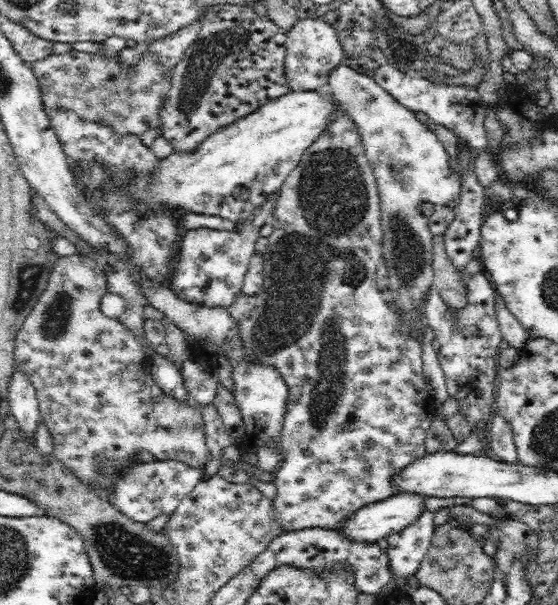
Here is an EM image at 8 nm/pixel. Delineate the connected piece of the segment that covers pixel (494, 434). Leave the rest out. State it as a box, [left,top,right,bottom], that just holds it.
[488,415,517,463]

